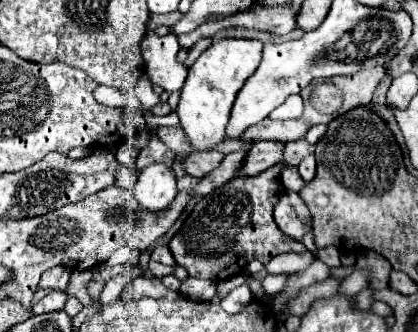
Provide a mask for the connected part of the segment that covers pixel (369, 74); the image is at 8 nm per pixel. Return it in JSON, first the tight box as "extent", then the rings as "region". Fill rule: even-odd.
{"extent":[329,67,385,113],"region":[[[375,67],[375,69],[365,69],[363,73],[353,73],[351,77],[329,79],[343,93],[341,113],[347,113],[361,105],[369,105],[373,97],[373,89],[383,77],[385,77],[385,67]]]}

